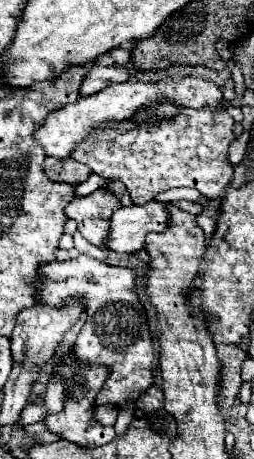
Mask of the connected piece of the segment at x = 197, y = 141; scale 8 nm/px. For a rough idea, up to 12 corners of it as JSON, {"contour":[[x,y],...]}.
{"contour":[[227,110],[121,120],[71,156],[123,182],[135,206],[189,186],[221,198]]}

